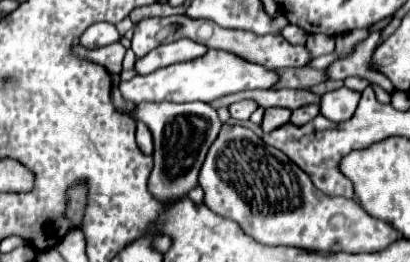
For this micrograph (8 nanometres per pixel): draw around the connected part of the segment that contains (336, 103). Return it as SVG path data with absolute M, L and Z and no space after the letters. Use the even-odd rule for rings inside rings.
M341 87L337 91L329 91L319 101L319 109L321 109L319 113L333 123L343 123L343 121L351 119L351 115L355 113L359 99L361 99L361 95L347 89L347 87Z

